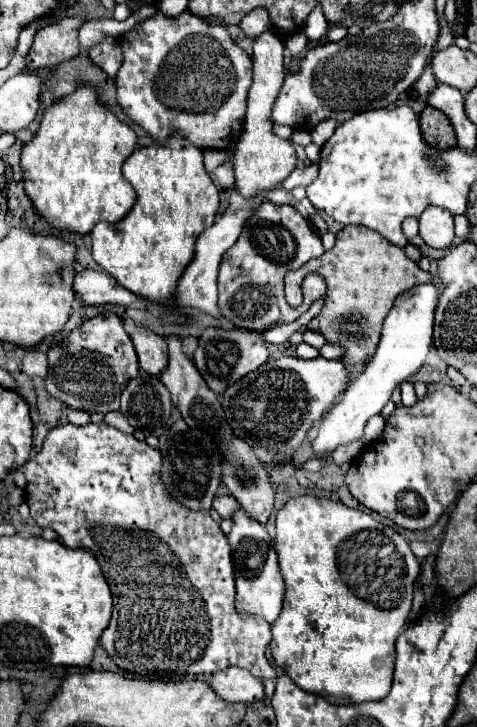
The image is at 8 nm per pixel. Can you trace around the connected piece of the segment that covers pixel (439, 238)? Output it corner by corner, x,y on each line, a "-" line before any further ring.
428,206
420,220
420,236
432,248
448,248
454,240
454,216
436,206

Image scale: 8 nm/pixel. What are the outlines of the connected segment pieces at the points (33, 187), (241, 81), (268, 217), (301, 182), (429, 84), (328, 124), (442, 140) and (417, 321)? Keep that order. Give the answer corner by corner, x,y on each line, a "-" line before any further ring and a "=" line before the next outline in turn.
80,84
76,90
50,108
44,110
38,132
22,150
22,176
24,190
32,200
34,208
56,228
88,234
96,222
120,222
132,208
136,194
128,180
122,180
122,164
136,148
136,132
120,122
116,114
98,100
98,92
92,84
=
158,12
154,18
126,32
120,46
124,50
124,62
116,74
118,104
136,124
150,132
154,140
164,142
170,132
178,130
198,148
228,150
234,146
246,118
252,58
230,38
222,24
206,24
206,20
192,12
184,12
178,18
168,18
=
262,202
262,204
258,206
258,210
254,212
254,216
244,224
238,242
236,242
236,244
234,244
224,256
222,256
222,264
220,264
220,272
218,272
218,292
220,292
220,296
218,296
218,308
220,308
222,316
224,316
226,320
230,320
236,328
248,328
248,330
268,330
268,328
272,328
272,326
276,326
276,324
294,322
294,320
296,320
302,312
306,312
306,310
290,308
288,302
284,300
284,274
286,274
288,270
296,270
296,268
300,268
300,266
302,266
304,262
308,262
310,258
318,258
318,256
322,256
322,254
324,254
324,248
322,248
320,236
318,236
316,230
312,232
312,226
310,226
308,218
304,218
304,216
302,216
300,212
296,212
292,206
278,206
278,204
272,204
272,202
=
318,164
298,166
298,168
282,182
282,186
284,186
286,190
292,190
292,188
296,188
296,186
308,186
308,184
312,184
312,182
316,180
316,176
318,176
=
428,60
428,64
426,64
424,72
422,72
422,78
416,82
416,88
418,88
418,92
420,92
420,98
422,98
422,100
426,100
426,98
428,98
428,94
436,88
436,78
432,76
430,60
=
324,120
324,122
320,122
320,124
316,124
316,128
310,132
312,134
312,140
314,140
314,144
318,144
318,146
322,146
332,134
334,134
334,130
336,130
336,126
338,126
338,122
336,120
=
426,106
426,110
420,114
420,128
422,128
424,140
428,140
428,144
442,148
442,150
456,146
454,128
452,128
448,116
444,116
444,112
440,112
432,106
=
420,284
418,288
412,288
396,298
390,314
384,320
382,338
374,358
366,364
364,372
358,378
354,378
352,384
348,384
348,388
342,394
342,400
336,402
334,408
328,410
326,416
322,418
318,434
312,442
316,454
332,452
340,444
358,440
362,436
366,422
372,416
380,414
380,410
390,400
396,386
400,386
404,380
410,380
420,370
432,348
434,312
440,292
442,290
434,284

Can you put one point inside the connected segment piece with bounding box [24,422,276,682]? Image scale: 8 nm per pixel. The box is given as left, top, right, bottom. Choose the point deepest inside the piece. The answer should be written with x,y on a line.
173,584

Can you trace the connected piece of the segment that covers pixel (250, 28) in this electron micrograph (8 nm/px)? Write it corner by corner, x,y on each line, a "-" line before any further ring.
256,8
252,10
248,16
244,16
242,24
240,24
242,32
250,38
256,38
260,36
264,30
270,28
270,20
268,20
268,12
264,8

